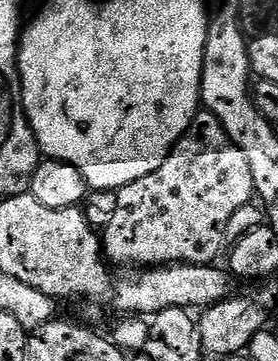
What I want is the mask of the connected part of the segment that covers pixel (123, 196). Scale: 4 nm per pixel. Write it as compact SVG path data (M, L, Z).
M200 112L191 121L191 131L179 139L157 172L149 172L149 176L133 180L133 184L125 184L114 195L116 210L112 212L107 227L101 230L106 261L135 268L170 266L173 262L202 266L214 263L215 257L224 253L223 233L225 228L229 228L233 212L237 212L237 208L252 205L255 197L253 172L249 168L249 160L245 160L245 152L233 144L217 116Z

